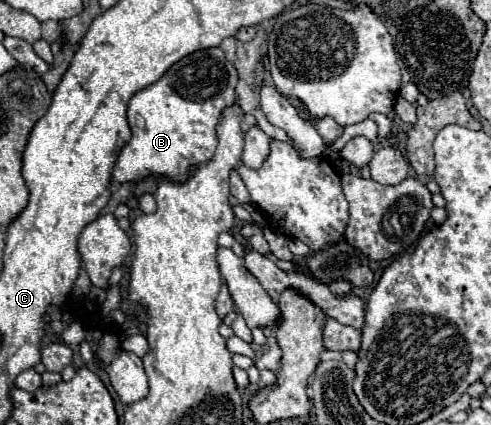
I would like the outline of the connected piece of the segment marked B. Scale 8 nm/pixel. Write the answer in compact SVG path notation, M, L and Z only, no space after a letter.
M208 48L184 56L158 82L136 92L130 100L130 128L134 128L134 134L130 142L120 150L118 162L112 170L112 180L124 184L158 174L170 178L172 182L184 182L192 166L208 162L214 156L218 144L216 126L222 120L222 110L234 104L236 84L238 84L238 74L232 62L226 60L220 48Z

